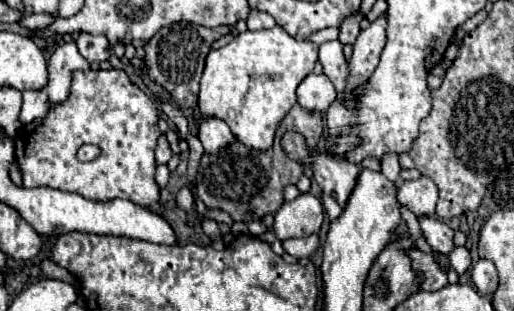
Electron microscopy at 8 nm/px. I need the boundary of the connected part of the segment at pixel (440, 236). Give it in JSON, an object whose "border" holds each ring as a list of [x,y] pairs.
{"border":[[[419,218],[419,224],[421,224],[421,230],[427,238],[427,244],[435,250],[435,252],[441,252],[441,254],[451,254],[455,244],[453,244],[453,230],[441,222],[441,220],[435,220],[435,218]]]}

